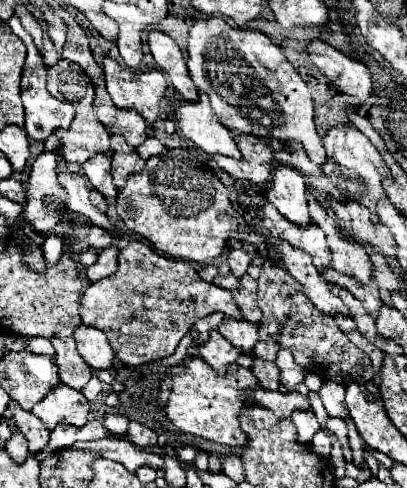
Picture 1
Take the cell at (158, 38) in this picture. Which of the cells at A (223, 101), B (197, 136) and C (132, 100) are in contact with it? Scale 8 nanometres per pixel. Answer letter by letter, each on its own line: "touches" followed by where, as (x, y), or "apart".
A: touches (188, 72)
B: touches (191, 101)
C: touches (165, 76)

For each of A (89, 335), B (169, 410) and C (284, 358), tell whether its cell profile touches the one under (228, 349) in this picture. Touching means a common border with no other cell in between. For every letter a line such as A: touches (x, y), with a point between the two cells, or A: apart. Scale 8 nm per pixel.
A: apart
B: touches (212, 367)
C: apart

